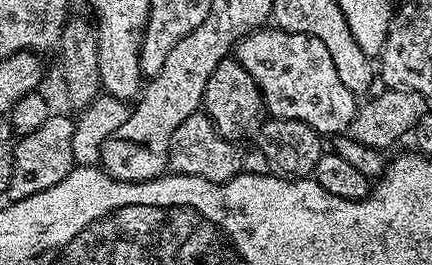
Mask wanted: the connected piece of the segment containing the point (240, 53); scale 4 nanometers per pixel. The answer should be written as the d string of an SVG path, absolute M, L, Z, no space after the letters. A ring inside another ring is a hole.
M261 27L239 41L234 56L258 83L265 110L271 116L298 119L321 135L344 135L351 130L358 108L357 94L342 84L330 51L314 35Z

